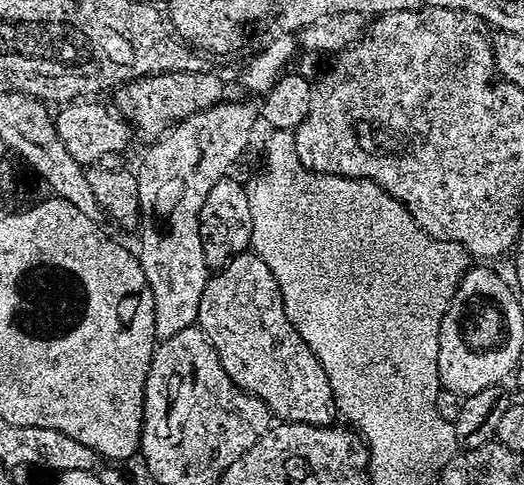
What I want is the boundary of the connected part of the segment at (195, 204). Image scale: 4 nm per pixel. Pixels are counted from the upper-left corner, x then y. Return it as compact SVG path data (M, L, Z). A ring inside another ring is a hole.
M225 99L219 105L210 107L209 109L201 109L194 115L190 115L186 120L179 122L167 130L148 150L144 153L144 158L140 161L140 169L135 170L136 182L138 183L138 195L140 199L140 212L143 220L148 221L148 225L152 229L148 229L140 237L140 249L138 248L138 260L147 275L150 283L150 291L154 295L154 323L156 324L156 336L160 341L168 341L174 335L178 335L180 331L186 331L193 328L200 320L200 300L208 286L210 270L206 263L206 251L202 247L202 235L200 233L200 222L204 211L204 201L210 195L210 191L216 186L216 182L223 181L229 176L228 173L232 169L232 164L243 155L248 149L248 140L252 137L252 128L256 125L256 117L258 121L258 109L251 105L248 101L231 101Z

